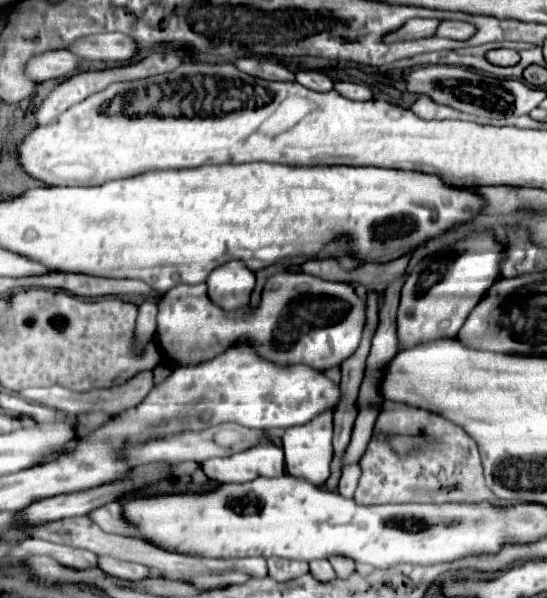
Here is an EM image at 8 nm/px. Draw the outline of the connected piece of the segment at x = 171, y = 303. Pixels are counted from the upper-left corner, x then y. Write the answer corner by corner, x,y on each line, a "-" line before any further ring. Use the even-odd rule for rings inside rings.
277,273
273,275
267,285
265,293
261,295
261,301
257,307
245,305
237,311
225,311
217,307
211,299
207,299
207,289
205,285
199,285
199,295
189,297
187,293
191,287
187,285
175,285
169,289
161,301
159,301
159,313
157,313
157,341
161,345
159,353
163,355
165,361
173,361
179,367
189,367
189,365
201,365
229,349
233,345
249,345
259,357
265,357
265,361
273,361
277,365
313,365
313,369
331,369
339,367
347,357
351,357
361,341
363,325
365,325
365,301
361,301
355,291
347,283
339,281
325,281
317,279
307,273
-
267,301
267,315
257,315
261,313
261,305

